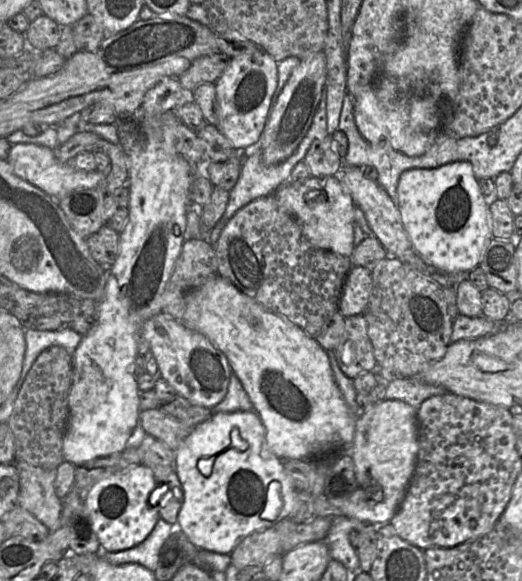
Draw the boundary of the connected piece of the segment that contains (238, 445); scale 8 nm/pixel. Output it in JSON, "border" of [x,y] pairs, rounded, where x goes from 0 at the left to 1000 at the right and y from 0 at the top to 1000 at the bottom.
{"border":[[[485,707],[421,709],[404,714],[397,723],[370,737],[351,764],[335,778],[335,812],[349,836],[351,864],[341,883],[341,904],[360,929],[383,947],[398,947],[420,954],[443,954],[452,938],[479,919],[525,907],[529,900],[550,893],[571,876],[571,847],[548,814],[540,792],[527,785],[515,773],[510,757],[508,735]]]}

